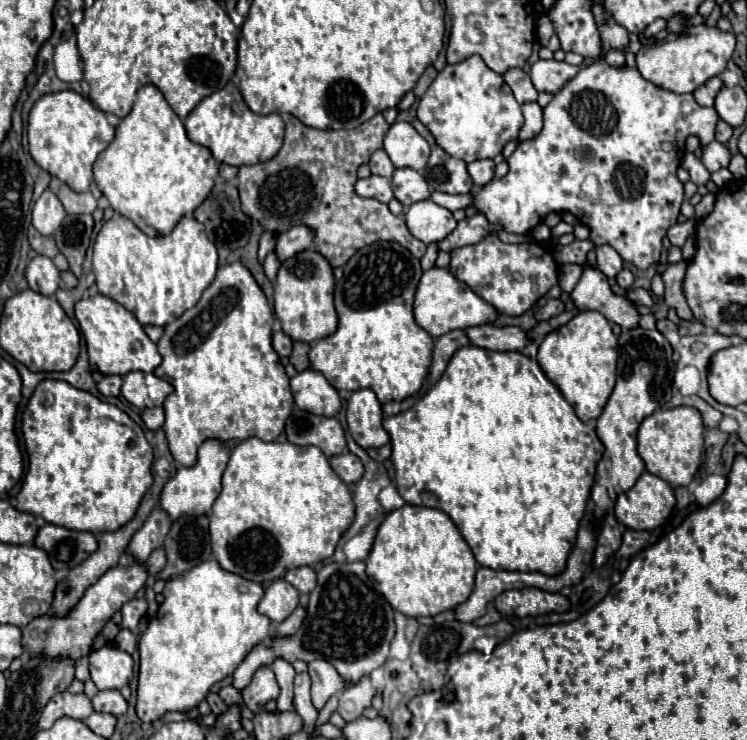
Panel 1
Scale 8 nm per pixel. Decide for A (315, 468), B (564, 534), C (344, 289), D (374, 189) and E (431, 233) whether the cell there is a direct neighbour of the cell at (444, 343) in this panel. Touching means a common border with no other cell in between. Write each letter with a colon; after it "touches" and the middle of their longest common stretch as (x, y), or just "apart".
A: apart
B: touches (448, 362)
C: touches (431, 360)
D: apart
E: apart

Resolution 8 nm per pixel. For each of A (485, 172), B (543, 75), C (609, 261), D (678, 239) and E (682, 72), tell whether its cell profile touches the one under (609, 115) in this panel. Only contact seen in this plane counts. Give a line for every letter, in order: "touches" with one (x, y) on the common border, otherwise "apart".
A: touches (486, 184)
B: touches (574, 76)
C: touches (614, 249)
D: touches (668, 228)
E: touches (658, 85)

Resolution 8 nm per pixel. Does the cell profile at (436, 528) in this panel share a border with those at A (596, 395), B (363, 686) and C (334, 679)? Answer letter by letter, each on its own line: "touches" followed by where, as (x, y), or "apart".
A: apart
B: apart
C: apart

